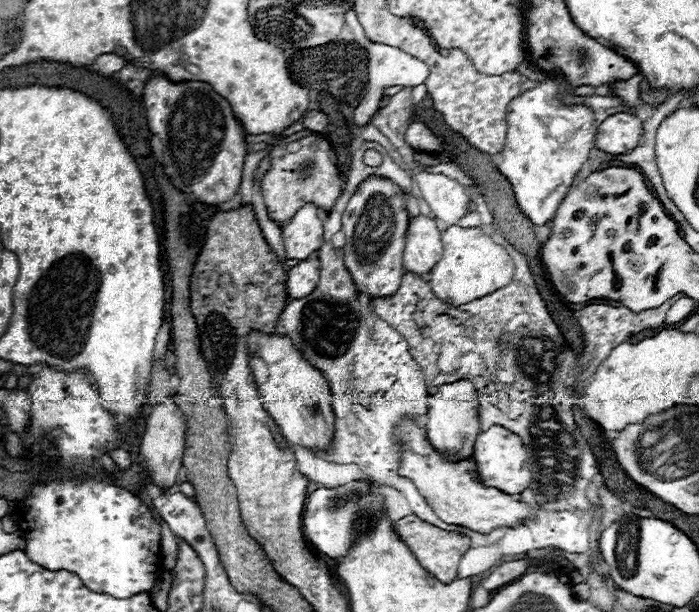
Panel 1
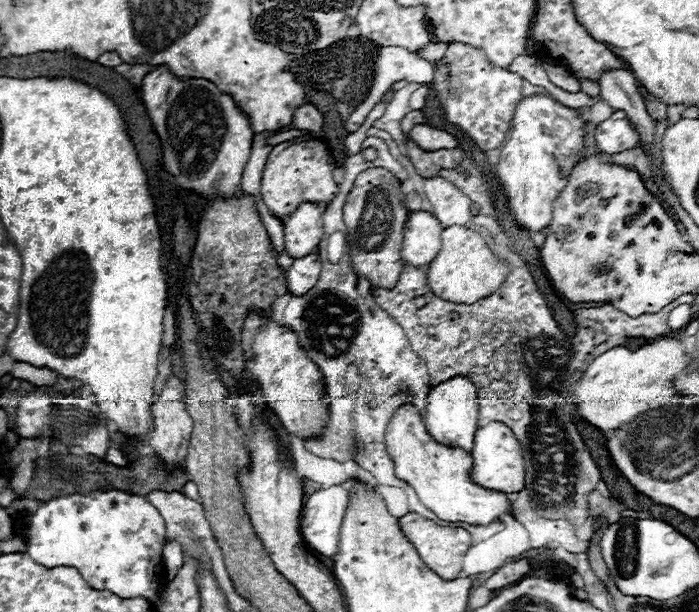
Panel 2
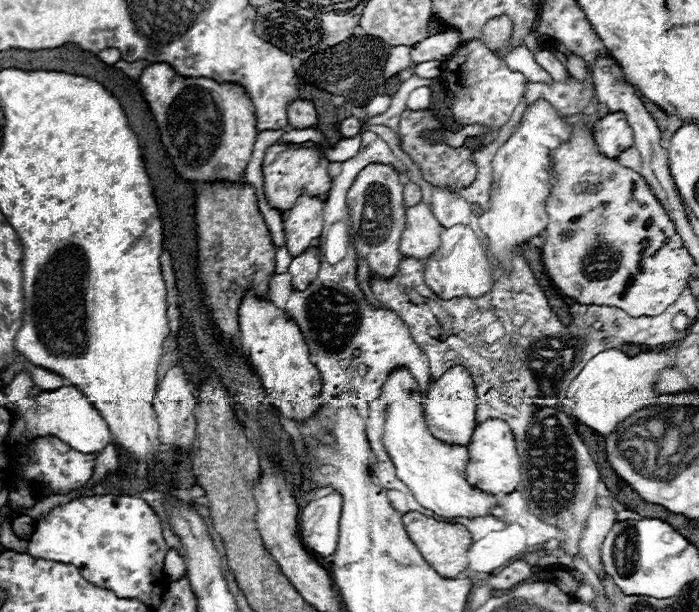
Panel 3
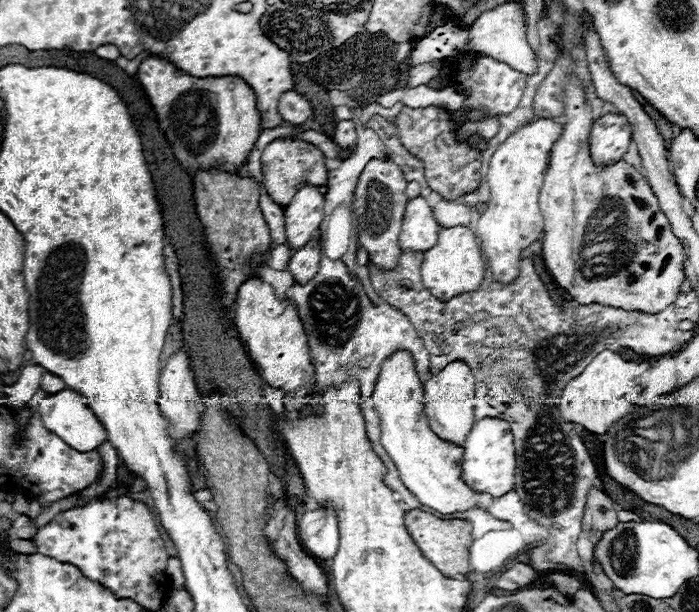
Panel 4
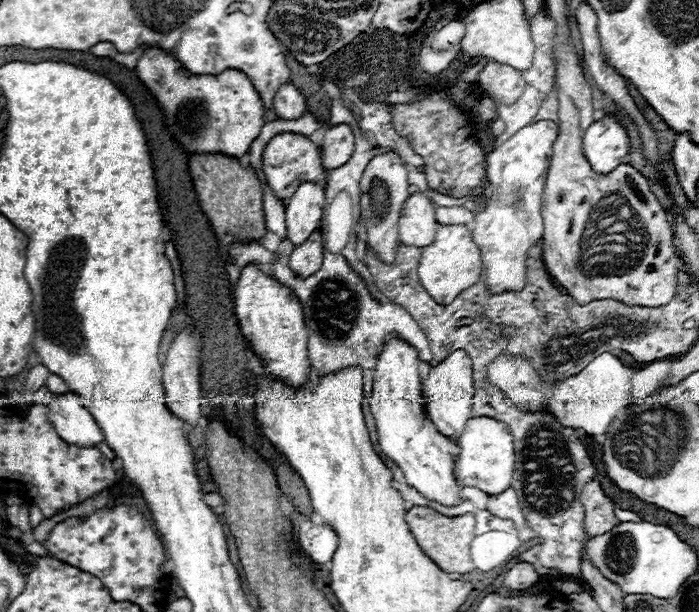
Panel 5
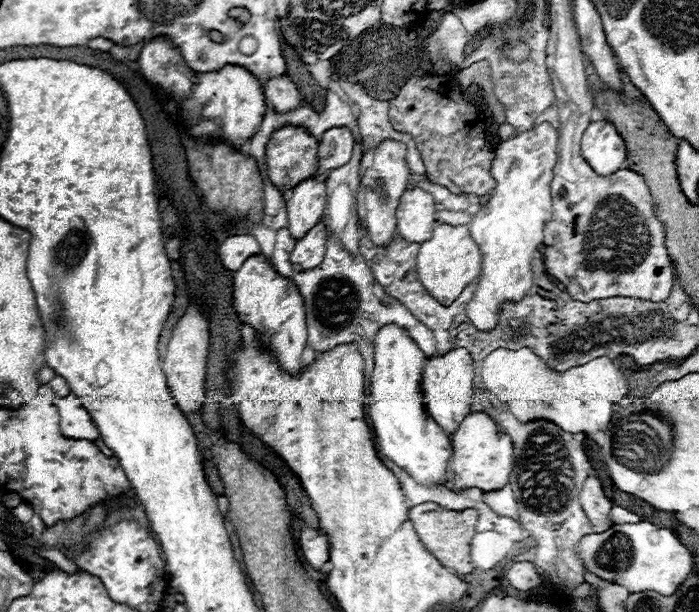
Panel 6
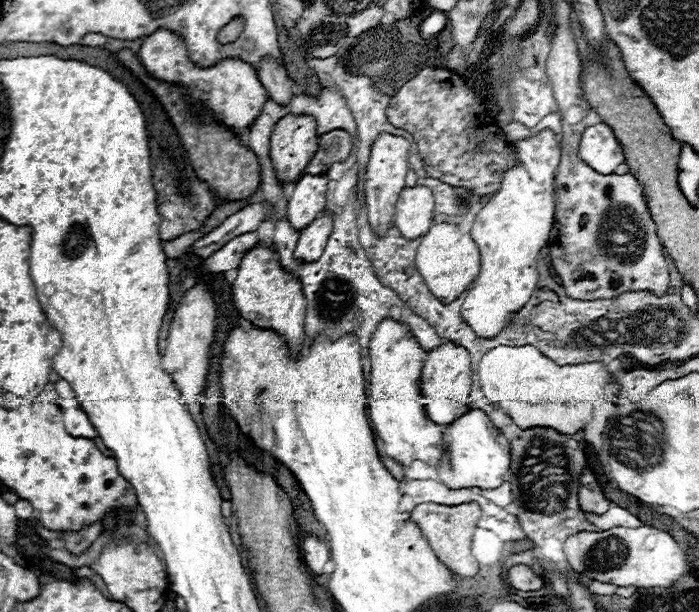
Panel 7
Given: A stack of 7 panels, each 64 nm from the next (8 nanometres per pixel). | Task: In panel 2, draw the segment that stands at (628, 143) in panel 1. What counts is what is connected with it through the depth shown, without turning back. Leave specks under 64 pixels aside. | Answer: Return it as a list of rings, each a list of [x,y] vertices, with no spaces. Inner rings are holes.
[[[618,110],[596,126],[596,146],[606,154],[620,154],[638,144],[638,132],[626,112]]]

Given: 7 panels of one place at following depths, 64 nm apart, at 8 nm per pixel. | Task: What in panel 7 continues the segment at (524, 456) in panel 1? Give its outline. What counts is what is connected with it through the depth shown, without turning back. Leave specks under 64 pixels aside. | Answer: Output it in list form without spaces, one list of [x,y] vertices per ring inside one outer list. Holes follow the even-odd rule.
[[[470,410],[462,420],[444,426],[444,456],[438,466],[438,480],[448,488],[498,488],[506,482],[510,470],[508,440],[494,428],[492,420],[482,410]]]

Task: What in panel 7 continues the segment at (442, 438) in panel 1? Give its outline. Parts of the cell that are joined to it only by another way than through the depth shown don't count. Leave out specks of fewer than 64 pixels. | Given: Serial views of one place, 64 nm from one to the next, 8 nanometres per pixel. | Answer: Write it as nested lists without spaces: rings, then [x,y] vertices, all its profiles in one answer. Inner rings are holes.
[[[444,344],[428,352],[428,358],[422,368],[418,392],[422,392],[422,406],[432,422],[448,426],[456,422],[460,416],[464,416],[470,410],[468,408],[470,388],[472,388],[472,362],[466,348]]]

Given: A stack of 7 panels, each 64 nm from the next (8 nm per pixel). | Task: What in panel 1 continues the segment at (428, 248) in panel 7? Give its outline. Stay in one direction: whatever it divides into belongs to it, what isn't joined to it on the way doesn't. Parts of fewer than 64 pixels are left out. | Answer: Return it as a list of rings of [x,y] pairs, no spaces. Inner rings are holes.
[[[450,226],[448,230],[442,232],[442,244],[444,244],[442,260],[432,268],[432,272],[426,278],[430,290],[442,302],[450,306],[468,304],[470,300],[478,300],[506,286],[512,280],[514,262],[510,254],[500,244],[496,244],[488,234],[484,234],[478,226],[476,228]]]

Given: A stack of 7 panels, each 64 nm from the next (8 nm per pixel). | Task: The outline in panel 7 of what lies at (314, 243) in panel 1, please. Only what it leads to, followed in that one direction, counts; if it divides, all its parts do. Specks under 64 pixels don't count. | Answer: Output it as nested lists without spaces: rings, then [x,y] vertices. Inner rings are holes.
[[[306,174],[292,192],[292,198],[288,200],[288,222],[290,226],[300,232],[308,224],[316,220],[316,216],[324,214],[326,208],[326,186],[328,176],[312,176]]]

